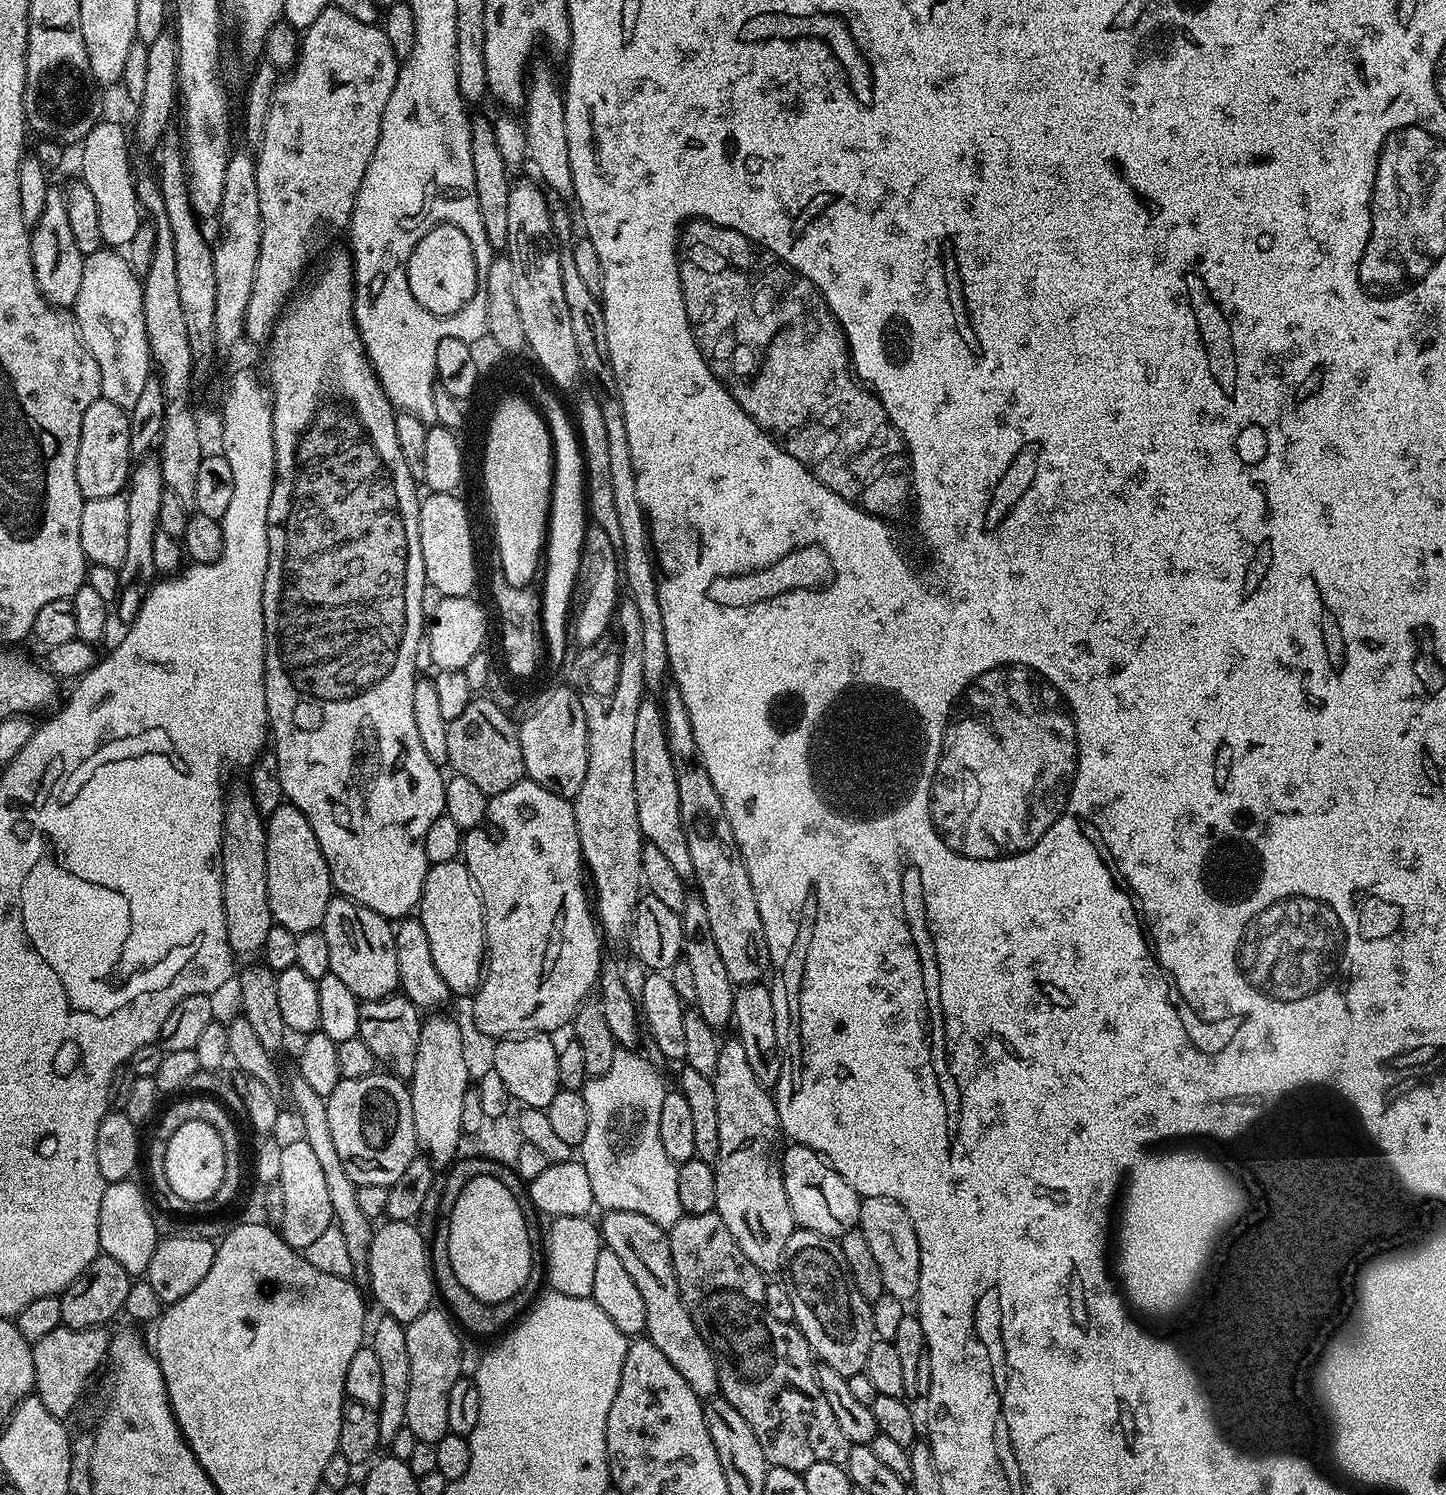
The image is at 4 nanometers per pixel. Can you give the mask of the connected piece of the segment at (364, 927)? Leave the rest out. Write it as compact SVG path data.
M334 898L326 906L322 931L326 938L326 942L330 945L330 972L335 974L338 978L342 978L342 982L346 982L346 986L350 986L350 990L354 990L354 994L359 1000L361 1000L361 1002L365 1000L381 1000L382 997L393 995L393 993L399 989L400 979L398 978L398 954L394 950L394 928L385 916L379 916L374 910L370 910L366 906L362 906L353 900L347 898Z

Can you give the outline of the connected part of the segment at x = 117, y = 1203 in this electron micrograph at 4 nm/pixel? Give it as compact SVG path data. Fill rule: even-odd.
M132 1178L119 1180L105 1187L102 1210L98 1214L98 1238L103 1255L114 1258L121 1266L126 1266L130 1273L144 1274L150 1266L158 1235L156 1236L156 1224L152 1221L152 1212L148 1209L148 1200L134 1181Z

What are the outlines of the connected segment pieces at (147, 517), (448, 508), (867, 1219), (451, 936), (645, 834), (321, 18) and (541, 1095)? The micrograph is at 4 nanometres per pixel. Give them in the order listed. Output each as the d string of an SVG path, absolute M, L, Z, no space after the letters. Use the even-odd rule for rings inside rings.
M149 454L135 461L126 485L128 509L126 519L130 527L126 529L126 558L122 558L119 566L120 592L116 596L114 614L109 615L102 641L105 649L111 650L124 641L134 618L138 618L138 610L142 610L142 602L149 588L157 579L158 573L154 564L154 534L160 527L158 510L162 507L162 498L166 489L162 478L162 466L155 455Z
M428 492L420 502L418 534L422 542L424 579L436 588L441 597L472 596L476 584L476 552L472 549L472 524L468 521L468 508L459 500L459 495L450 492Z
M866 1196L860 1201L860 1232L866 1234L866 1243L878 1261L882 1273L882 1286L894 1298L905 1302L916 1300L920 1281L920 1247L918 1234L914 1234L914 1222L904 1207L885 1196Z
M463 859L429 867L420 895L418 919L426 930L426 938L430 938L430 955L434 957L434 966L438 966L438 974L442 974L442 982L457 997L471 997L486 971L484 903Z
M646 698L638 706L634 721L634 798L638 802L638 826L640 835L647 843L658 846L662 855L674 865L674 870L685 880L694 877L694 862L690 862L690 846L686 843L686 830L682 830L682 810L678 810L678 782L674 778L674 762L670 758L670 746L666 742L664 713L655 699Z
M329 6L326 10L322 10L322 14L318 14L314 26L303 29L302 39L299 41L296 53L296 63L292 65L290 74L288 74L292 76L286 77L285 80L283 77L273 90L269 112L266 114L266 122L262 130L262 138L254 152L256 177L258 178L258 203L262 210L262 246L258 254L258 271L254 274L254 290L250 290L250 306L246 306L246 318L244 319L244 334L249 341L252 339L254 343L263 345L271 337L272 327L279 320L286 302L293 299L294 293L301 287L300 279L303 278L308 263L315 258L316 252L323 250L324 243L339 228L347 229L351 225L358 186L362 186L366 166L370 166L370 158L374 158L374 150L380 141L382 114L386 110L386 102L390 102L390 94L396 85L400 66L401 61L396 59L394 50L390 47L390 38L386 38L383 27L358 22L357 19L336 7Z
M520 1034L515 1038L504 1038L492 1052L491 1071L498 1073L502 1082L506 1082L506 1090L513 1101L517 1100L517 1105L525 1108L548 1109L550 1102L562 1090L558 1082L558 1044L552 1041L553 1037L548 1034Z

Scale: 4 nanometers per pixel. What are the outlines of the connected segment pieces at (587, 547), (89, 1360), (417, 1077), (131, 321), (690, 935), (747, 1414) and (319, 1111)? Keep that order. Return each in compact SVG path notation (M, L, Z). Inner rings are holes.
M591 518L585 525L581 559L585 561L582 568L582 588L585 588L586 592L577 614L575 611L572 627L574 626L574 636L579 641L578 644L581 647L586 647L596 643L607 635L607 628L611 627L613 618L615 617L616 606L620 601L620 594L618 594L618 586L620 587L620 558L618 550L616 545L610 542L610 536L606 533L606 530L599 525L598 518Z
M61 1326L34 1341L34 1395L40 1399L42 1406L46 1406L46 1410L50 1410L50 1414L68 1418L68 1415L79 1406L80 1399L88 1388L88 1379L95 1374L100 1363L103 1365L107 1361L108 1347L112 1344L112 1336L108 1330L104 1326L88 1329Z
M432 1014L420 1026L418 1054L414 1058L414 1074L410 1078L412 1113L414 1114L414 1134L416 1147L433 1165L448 1164L456 1156L456 1147L462 1140L461 1109L462 1098L470 1089L468 1082L468 1060L464 1057L464 1036L460 1028L448 1016Z
M107 246L85 256L82 266L82 290L74 305L80 336L92 352L100 371L100 394L114 406L130 410L137 404L153 371L152 352L148 349L146 318L142 310L144 285L128 265L127 255Z
M689 891L686 902L679 912L682 922L682 959L690 962L690 970L694 977L694 1008L700 1013L708 1025L717 1030L733 1023L732 1007L736 997L730 974L726 974L726 966L722 962L722 954L714 943L714 933L710 927L710 917L706 914L706 906L702 902L699 891Z
M716 1211L693 1216L685 1214L668 1232L668 1241L682 1302L690 1318L694 1318L694 1326L698 1326L702 1338L716 1356L719 1395L730 1402L730 1406L734 1406L742 1418L746 1418L746 1426L754 1430L754 1438L758 1438L758 1446L762 1446L762 1454L768 1459L769 1465L801 1474L814 1466L814 1462L847 1465L853 1444L848 1441L846 1434L842 1434L826 1402L826 1394L822 1394L818 1386L818 1364L812 1347L795 1323L778 1322L778 1318L773 1318L766 1310L765 1273L754 1266L746 1254L742 1254L742 1246L738 1246L738 1242L734 1242L734 1234L726 1230L726 1222L722 1222Z
M299 1072L292 1073L288 1078L288 1096L292 1098L295 1108L300 1114L302 1122L303 1139L306 1140L310 1146L310 1150L316 1155L318 1163L321 1165L322 1171L325 1173L326 1187L329 1189L330 1206L332 1210L333 1219L340 1228L347 1245L347 1251L350 1255L350 1260L354 1266L353 1275L360 1280L367 1277L368 1268L368 1254L370 1242L373 1241L373 1234L375 1232L374 1222L367 1218L366 1214L359 1209L357 1198L357 1185L353 1183L348 1174L342 1167L342 1160L338 1156L338 1150L335 1149L334 1140L331 1137L329 1126L328 1106L325 1097L315 1093L306 1080L302 1078Z

